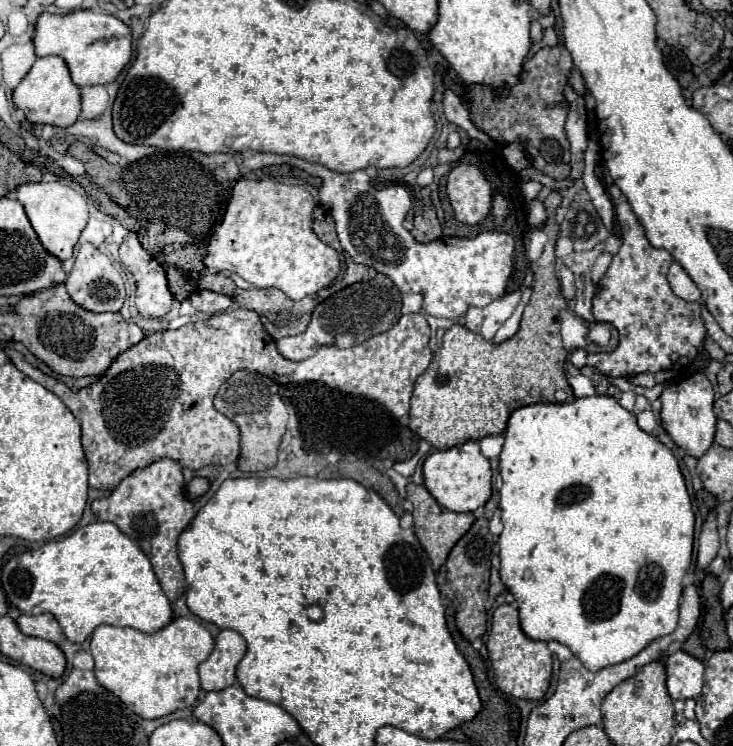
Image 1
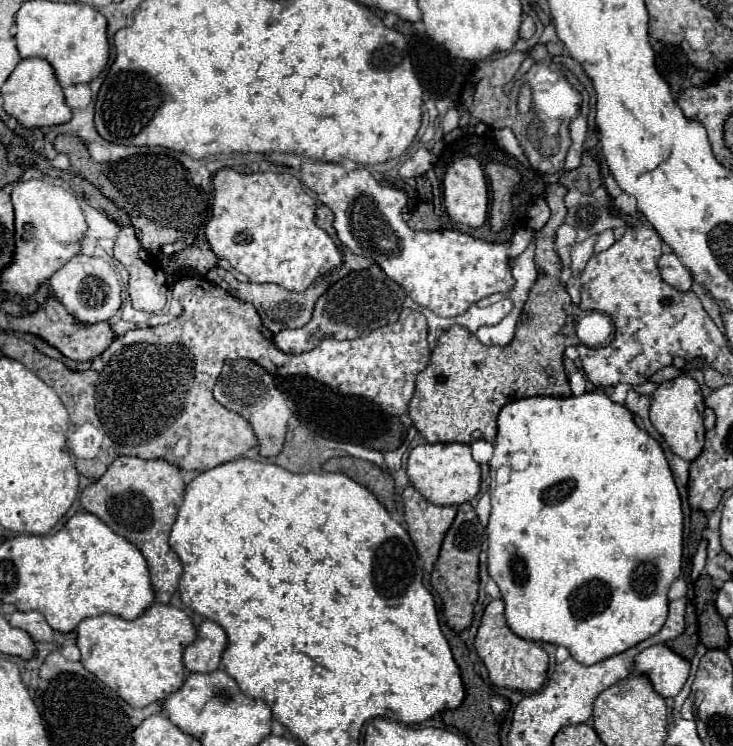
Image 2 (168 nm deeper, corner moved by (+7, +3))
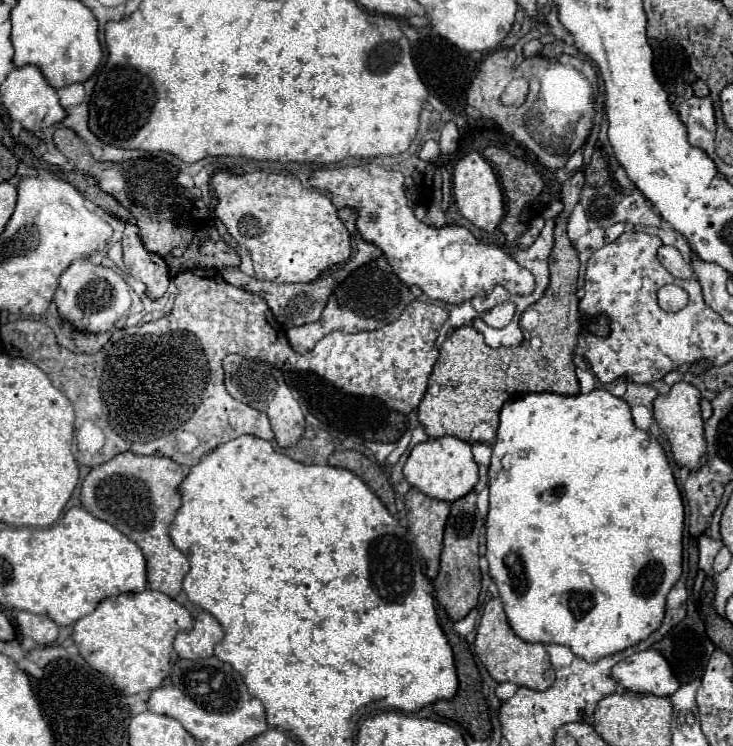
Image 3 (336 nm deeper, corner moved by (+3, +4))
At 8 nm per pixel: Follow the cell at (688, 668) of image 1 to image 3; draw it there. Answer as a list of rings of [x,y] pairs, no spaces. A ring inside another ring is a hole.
[[[657,650],[637,652],[617,662],[611,670],[611,676],[621,682],[625,690],[641,694],[671,696],[681,688],[681,682],[673,674],[669,662]]]

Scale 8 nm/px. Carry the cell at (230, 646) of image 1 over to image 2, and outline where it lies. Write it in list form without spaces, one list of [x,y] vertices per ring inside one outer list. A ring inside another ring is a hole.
[[[205,619],[197,629],[197,639],[185,647],[183,665],[189,673],[209,673],[219,667],[227,635],[215,621]]]

